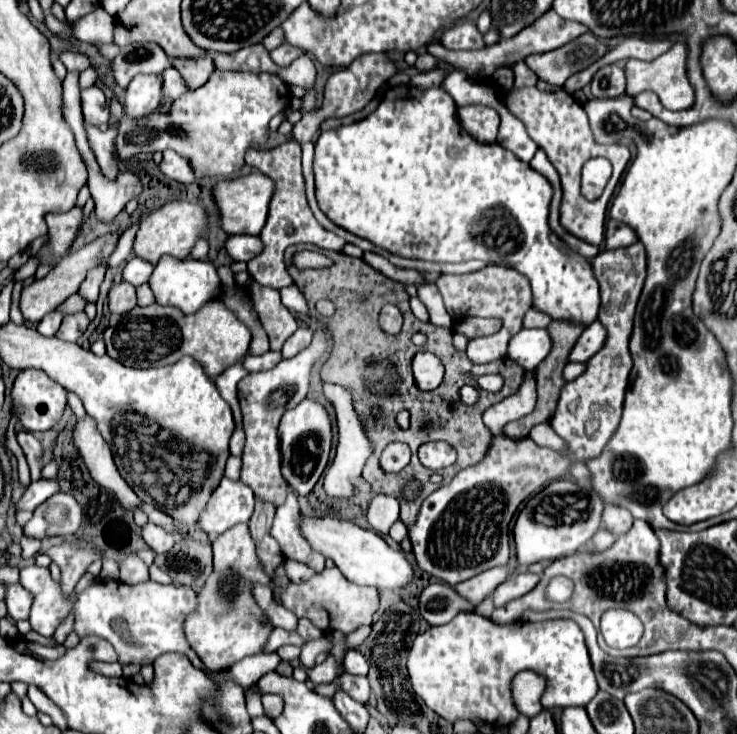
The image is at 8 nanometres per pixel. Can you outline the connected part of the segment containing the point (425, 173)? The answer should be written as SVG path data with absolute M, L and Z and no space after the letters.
M411 83L407 85L395 85L387 91L385 99L379 103L379 107L365 119L355 121L351 125L343 125L335 131L325 131L319 135L315 143L315 155L313 155L313 173L315 173L315 197L317 205L321 211L335 223L347 229L349 233L367 239L375 243L377 247L405 257L405 259L421 259L421 261L437 261L437 263L457 263L457 261L469 261L469 259L481 259L485 263L495 263L495 265L507 265L517 269L519 273L527 275L531 281L533 295L533 307L539 309L541 313L547 313L551 319L557 321L573 321L575 325L589 327L597 319L599 311L599 285L593 277L591 265L585 257L577 255L571 251L557 235L551 233L547 225L549 217L549 203L551 203L551 185L549 181L539 175L535 169L529 167L529 163L523 163L519 157L515 157L509 149L501 147L499 143L479 143L473 139L465 129L461 127L457 119L457 105L455 101L441 89L441 87L429 87L421 89Z

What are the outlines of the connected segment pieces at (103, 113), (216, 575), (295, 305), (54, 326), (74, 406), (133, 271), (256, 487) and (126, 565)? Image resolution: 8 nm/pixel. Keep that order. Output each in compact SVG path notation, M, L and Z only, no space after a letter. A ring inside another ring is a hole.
M87 87L81 91L81 101L83 101L83 115L85 121L91 125L101 125L101 123L109 123L111 119L111 111L105 99L105 93L99 87Z
M235 525L227 533L219 535L213 541L213 555L213 573L197 595L197 613L191 613L185 621L185 635L205 667L211 671L221 671L239 661L239 657L261 653L261 645L267 643L273 625L251 595L251 585L255 581L269 585L269 577L257 565L255 543L247 525ZM263 621L267 621L267 625L263 625Z
M295 285L283 287L283 289L279 289L279 293L281 293L281 301L283 301L283 305L285 305L287 309L307 315L307 303L305 303L305 297L303 297L303 293L301 293Z
M53 309L51 313L47 313L47 315L43 317L41 323L37 323L37 331L39 331L41 335L45 335L45 337L53 337L53 335L57 333L59 325L61 325L61 319L63 319L63 313L61 313L59 309Z
M67 390L68 392L68 404L71 407L73 413L75 414L77 419L82 419L86 415L86 411L84 406L80 400L80 398L73 392Z
M135 257L135 259L127 261L127 265L123 269L123 281L131 283L133 287L139 287L139 285L149 281L151 273L153 273L153 265L143 261L143 259L139 259L139 257Z
M317 331L311 345L297 353L293 359L279 361L273 369L245 375L237 385L237 399L243 413L245 427L245 449L243 449L243 469L241 481L249 485L255 493L255 499L273 503L275 507L285 503L287 481L281 477L281 453L277 439L277 425L285 411L293 409L293 405L301 403L309 391L309 375L313 365L327 353L329 341L323 331Z
M127 555L123 561L119 561L121 567L121 581L123 583L141 583L149 579L147 565L137 557L137 555Z

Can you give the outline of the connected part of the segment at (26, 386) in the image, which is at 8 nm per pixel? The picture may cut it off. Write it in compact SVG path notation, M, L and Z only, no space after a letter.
M23 369L15 377L15 383L11 389L11 415L17 417L17 421L25 427L25 431L33 433L33 431L51 429L59 421L65 405L67 405L67 393L63 385L49 379L47 373L39 369Z

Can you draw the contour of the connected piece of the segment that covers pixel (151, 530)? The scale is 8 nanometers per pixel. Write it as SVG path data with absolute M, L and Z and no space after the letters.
M147 523L147 525L145 525L145 529L143 529L143 539L145 539L145 543L147 543L157 555L169 553L169 551L173 549L173 545L175 545L175 537L173 537L167 529L163 529L163 527L159 527L159 525L153 525L153 523Z

